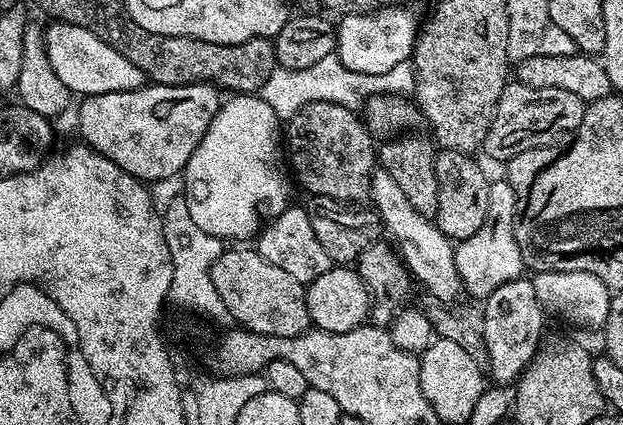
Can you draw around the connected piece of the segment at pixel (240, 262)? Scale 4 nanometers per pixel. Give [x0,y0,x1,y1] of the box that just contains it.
[211,245,312,337]

